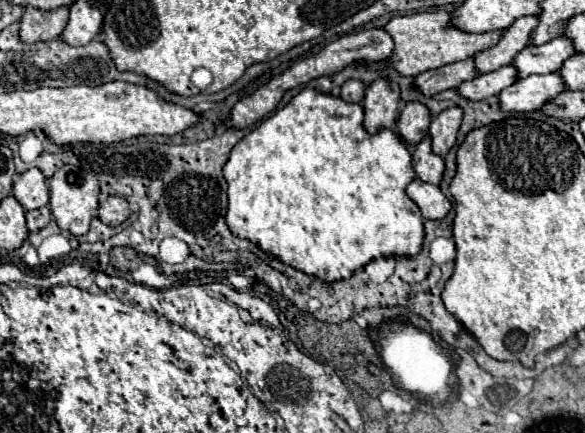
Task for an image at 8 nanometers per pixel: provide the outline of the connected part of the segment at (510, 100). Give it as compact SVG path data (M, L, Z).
M530 75L500 93L500 107L504 111L536 111L542 109L542 103L550 103L550 99L558 97L562 91L566 91L562 75Z

